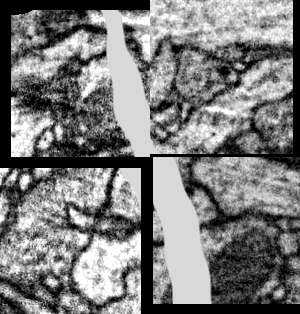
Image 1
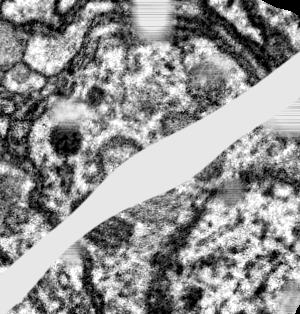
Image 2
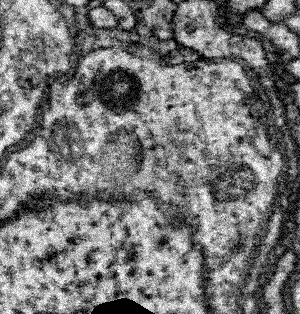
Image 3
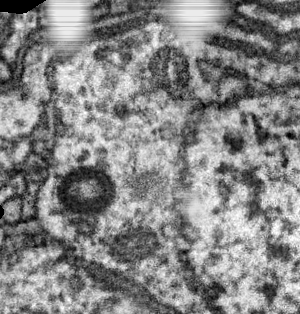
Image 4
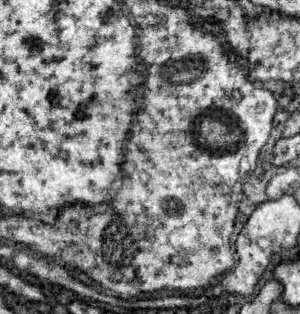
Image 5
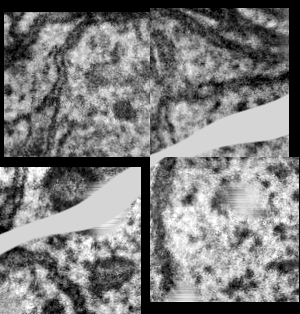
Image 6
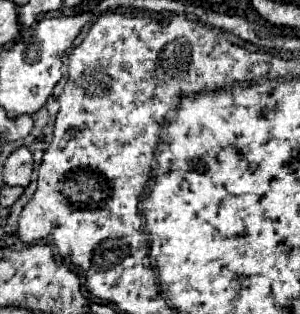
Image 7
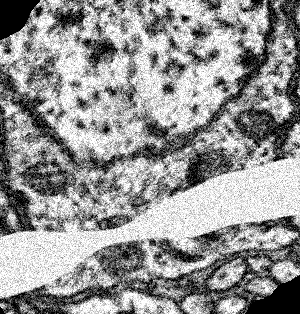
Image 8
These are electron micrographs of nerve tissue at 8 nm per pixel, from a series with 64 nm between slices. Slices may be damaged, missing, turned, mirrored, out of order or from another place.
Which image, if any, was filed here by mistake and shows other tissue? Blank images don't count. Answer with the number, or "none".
1

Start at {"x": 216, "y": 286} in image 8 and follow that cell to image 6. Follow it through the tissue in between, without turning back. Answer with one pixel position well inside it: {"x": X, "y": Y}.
{"x": 3, "y": 175}

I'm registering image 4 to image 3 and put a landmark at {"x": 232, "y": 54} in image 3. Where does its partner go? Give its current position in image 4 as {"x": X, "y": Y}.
{"x": 43, "y": 81}

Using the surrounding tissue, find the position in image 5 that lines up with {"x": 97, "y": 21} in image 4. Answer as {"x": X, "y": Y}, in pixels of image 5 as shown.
{"x": 183, "y": 299}

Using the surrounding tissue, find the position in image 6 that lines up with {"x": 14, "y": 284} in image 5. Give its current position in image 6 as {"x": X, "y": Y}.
{"x": 265, "y": 24}

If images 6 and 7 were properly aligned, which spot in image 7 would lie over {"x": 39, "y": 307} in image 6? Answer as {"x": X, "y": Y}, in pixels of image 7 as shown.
{"x": 43, "y": 287}

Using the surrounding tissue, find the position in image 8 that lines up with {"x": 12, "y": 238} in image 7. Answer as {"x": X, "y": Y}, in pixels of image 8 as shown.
{"x": 294, "y": 244}

